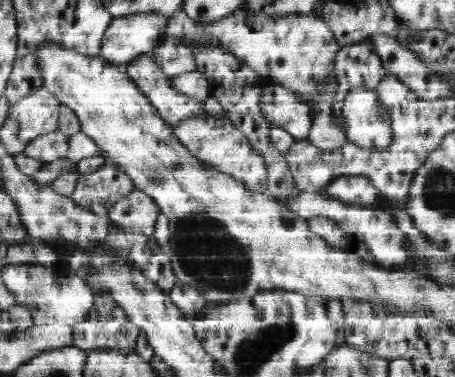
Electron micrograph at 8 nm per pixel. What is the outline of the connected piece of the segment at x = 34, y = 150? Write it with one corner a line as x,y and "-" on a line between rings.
59,130
35,137
26,145
23,153
38,161
50,163
67,157
68,136

